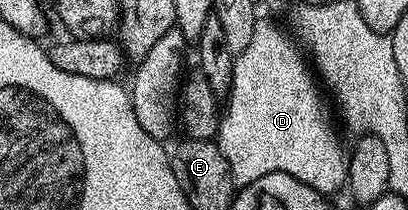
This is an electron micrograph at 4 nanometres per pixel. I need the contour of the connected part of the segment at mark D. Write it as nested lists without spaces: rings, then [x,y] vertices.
[[[263,23],[256,24],[255,30],[253,31],[253,39],[249,39],[249,43],[244,49],[235,57],[235,66],[231,72],[231,87],[229,92],[226,94],[227,107],[222,110],[219,118],[219,131],[217,134],[217,144],[219,150],[225,155],[227,160],[227,166],[231,172],[232,178],[240,186],[245,186],[250,181],[256,181],[261,175],[266,173],[291,173],[297,179],[301,179],[301,183],[305,183],[309,187],[313,187],[316,191],[321,194],[326,194],[327,190],[327,153],[335,153],[339,149],[339,145],[335,142],[333,134],[327,130],[325,122],[319,118],[319,113],[315,110],[315,105],[311,102],[311,97],[307,94],[307,81],[303,78],[303,65],[298,61],[297,58],[291,54],[291,45],[283,38],[283,33],[275,25],[263,25]]]

